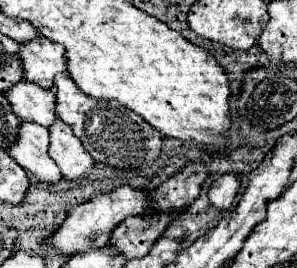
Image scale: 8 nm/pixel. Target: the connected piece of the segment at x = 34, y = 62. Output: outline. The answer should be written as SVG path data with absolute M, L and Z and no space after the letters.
M45 36L21 44L21 60L25 70L25 80L41 86L53 88L53 78L57 74L67 74L65 48L61 44L49 42Z

